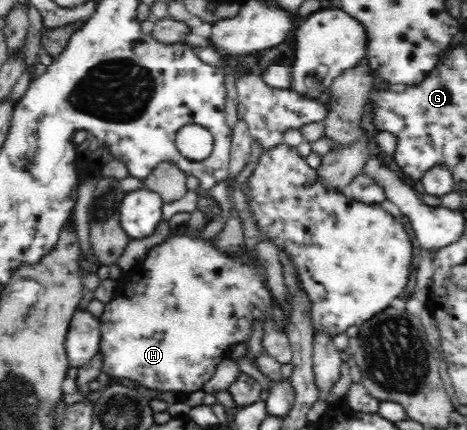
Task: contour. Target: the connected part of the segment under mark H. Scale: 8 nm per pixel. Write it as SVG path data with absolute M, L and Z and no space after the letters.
M188 236L170 238L170 240L166 240L164 244L160 244L158 248L152 248L150 252L148 251L146 266L142 268L142 274L140 274L142 280L134 280L134 284L132 284L134 290L128 290L128 288L130 288L130 282L128 282L128 280L126 280L124 284L117 283L117 291L113 300L105 304L103 313L97 316L101 328L99 352L103 354L102 371L110 377L136 380L136 382L141 382L141 386L151 390L162 390L162 392L174 393L196 392L196 390L201 390L202 384L212 378L216 364L225 357L224 354L226 354L226 350L224 350L224 348L228 348L230 344L247 342L248 336L250 336L250 330L252 330L252 320L262 320L262 316L268 314L270 308L272 308L272 294L270 294L268 288L264 286L266 276L264 276L262 264L250 266L248 262L250 262L250 260L248 260L246 256L234 260L234 258L230 258L228 254L218 252L212 244L206 244L202 238L188 238Z

